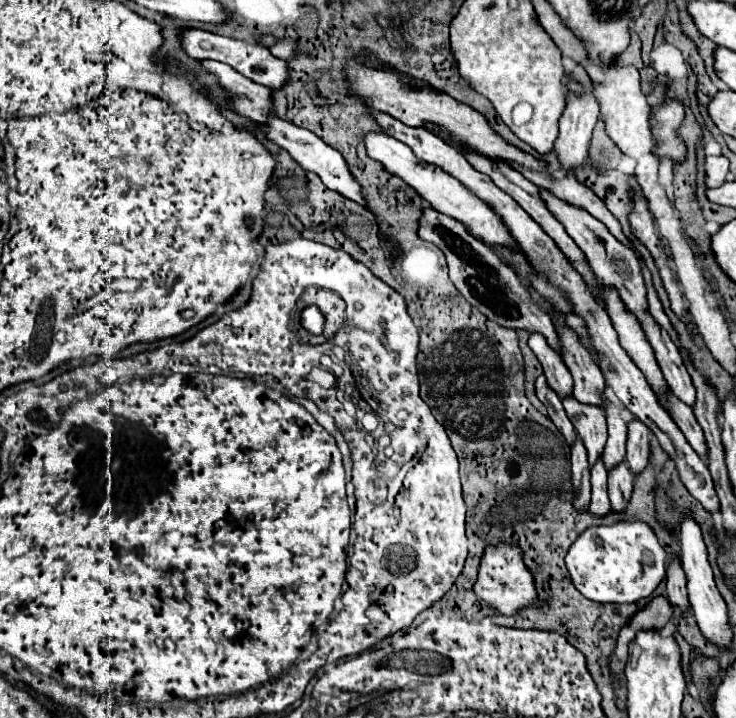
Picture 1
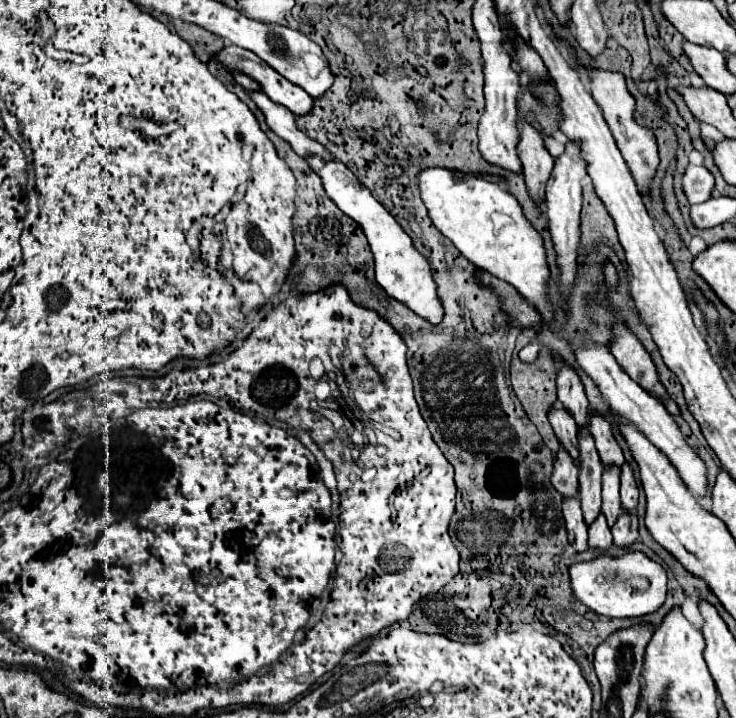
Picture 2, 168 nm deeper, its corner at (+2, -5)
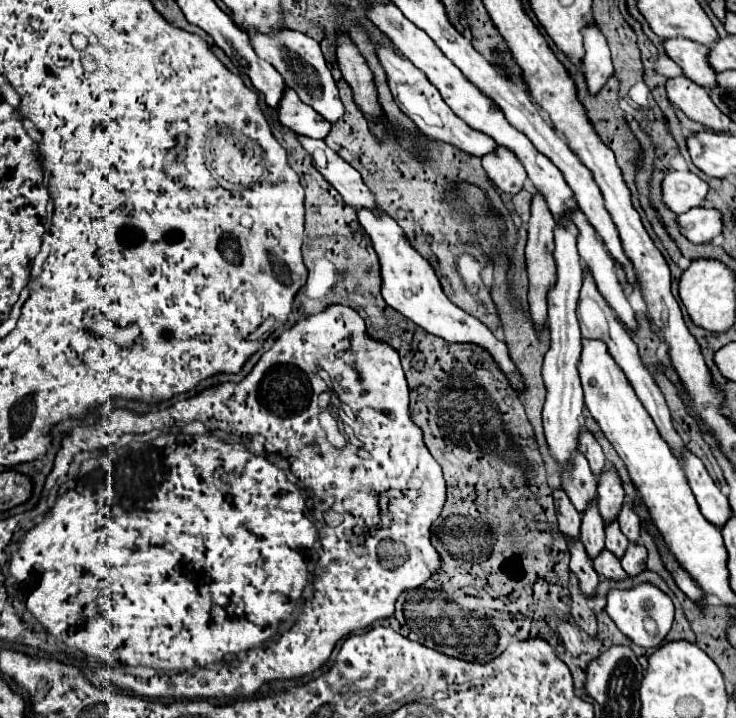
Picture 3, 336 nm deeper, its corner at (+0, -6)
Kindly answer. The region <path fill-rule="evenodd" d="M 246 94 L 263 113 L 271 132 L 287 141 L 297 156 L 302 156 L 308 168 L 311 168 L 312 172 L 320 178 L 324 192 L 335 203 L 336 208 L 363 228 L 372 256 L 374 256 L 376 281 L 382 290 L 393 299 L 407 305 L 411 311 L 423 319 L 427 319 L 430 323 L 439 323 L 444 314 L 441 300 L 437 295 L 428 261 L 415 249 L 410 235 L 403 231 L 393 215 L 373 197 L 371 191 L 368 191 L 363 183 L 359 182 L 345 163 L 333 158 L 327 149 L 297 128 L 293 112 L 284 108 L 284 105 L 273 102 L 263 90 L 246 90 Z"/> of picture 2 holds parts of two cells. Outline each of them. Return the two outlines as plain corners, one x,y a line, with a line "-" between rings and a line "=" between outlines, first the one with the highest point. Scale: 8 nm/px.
246,90
246,94
263,113
271,132
287,141
297,156
313,153
322,155
326,160
334,159
327,149
297,128
293,112
284,108
284,105
273,102
263,90
=
313,153
302,155
302,158
308,168
320,178
324,192
335,203
336,208
363,228
374,256
376,281
382,290
393,299
407,305
423,319
427,319
430,323
439,323
444,314
441,300
437,295
428,261
415,249
410,235
403,231
393,215
373,197
363,183
359,182
345,163
335,158
326,160
322,155

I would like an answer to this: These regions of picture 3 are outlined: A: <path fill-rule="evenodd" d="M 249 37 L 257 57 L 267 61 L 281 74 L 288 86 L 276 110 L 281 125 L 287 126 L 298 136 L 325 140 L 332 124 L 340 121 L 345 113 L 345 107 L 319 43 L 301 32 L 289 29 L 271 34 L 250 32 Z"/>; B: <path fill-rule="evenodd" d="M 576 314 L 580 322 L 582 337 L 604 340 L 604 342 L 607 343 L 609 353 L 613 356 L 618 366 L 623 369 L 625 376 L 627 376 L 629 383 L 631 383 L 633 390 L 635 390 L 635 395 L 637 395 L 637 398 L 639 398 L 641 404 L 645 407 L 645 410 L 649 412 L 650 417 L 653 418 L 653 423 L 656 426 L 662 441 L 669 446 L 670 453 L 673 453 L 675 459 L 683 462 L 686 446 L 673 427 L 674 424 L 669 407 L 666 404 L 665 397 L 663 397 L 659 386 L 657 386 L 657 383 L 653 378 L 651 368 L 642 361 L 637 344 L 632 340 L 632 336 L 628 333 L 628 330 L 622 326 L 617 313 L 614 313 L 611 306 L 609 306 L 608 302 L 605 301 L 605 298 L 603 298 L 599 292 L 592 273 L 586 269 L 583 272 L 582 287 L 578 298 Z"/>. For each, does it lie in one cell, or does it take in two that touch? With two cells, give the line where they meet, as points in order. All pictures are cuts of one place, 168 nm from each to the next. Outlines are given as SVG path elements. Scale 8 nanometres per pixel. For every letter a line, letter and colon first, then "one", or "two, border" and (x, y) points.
A: two, border (288, 88), (291, 88), (304, 103), (310, 105), (331, 124)
B: one

